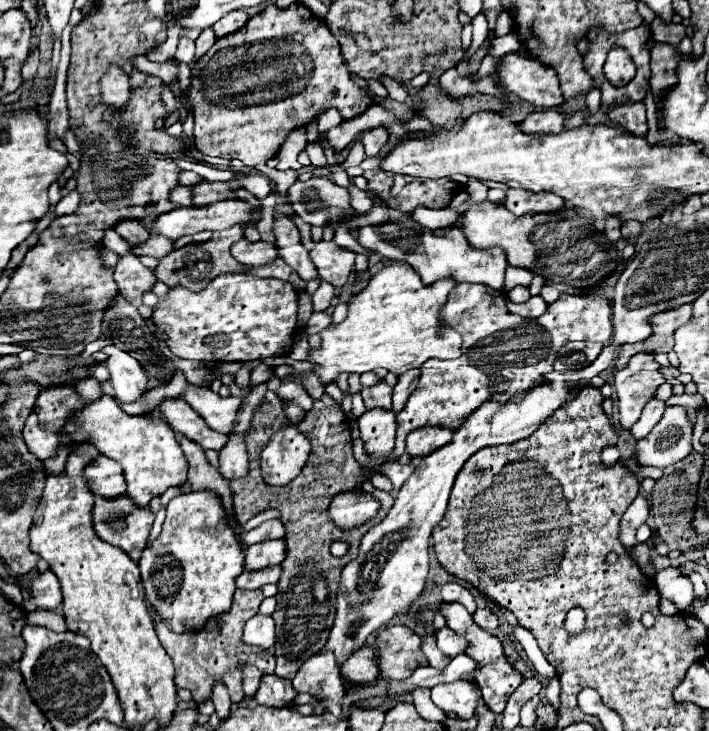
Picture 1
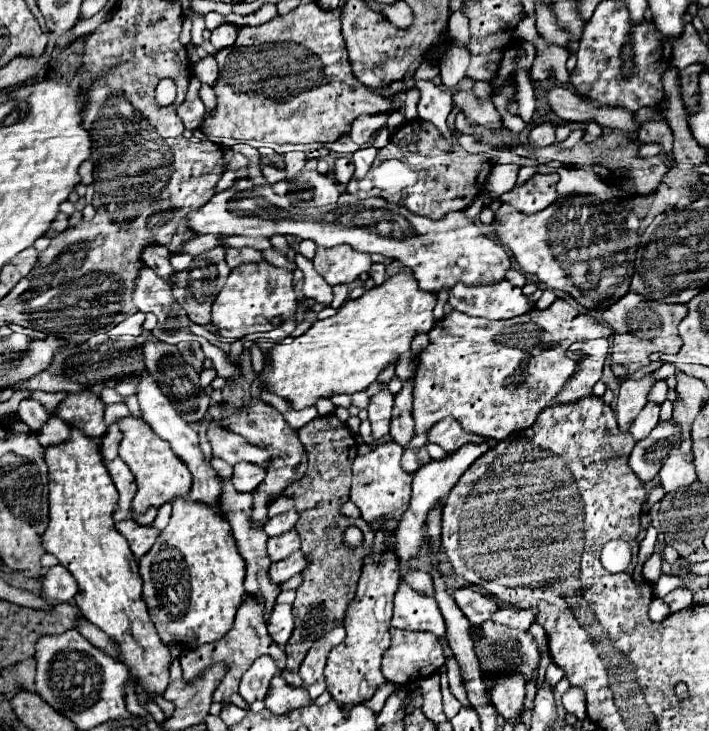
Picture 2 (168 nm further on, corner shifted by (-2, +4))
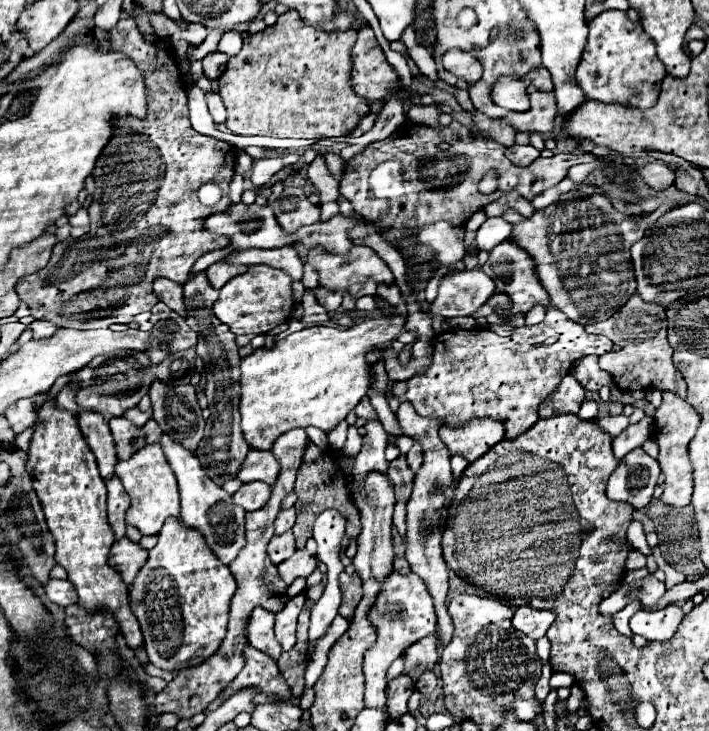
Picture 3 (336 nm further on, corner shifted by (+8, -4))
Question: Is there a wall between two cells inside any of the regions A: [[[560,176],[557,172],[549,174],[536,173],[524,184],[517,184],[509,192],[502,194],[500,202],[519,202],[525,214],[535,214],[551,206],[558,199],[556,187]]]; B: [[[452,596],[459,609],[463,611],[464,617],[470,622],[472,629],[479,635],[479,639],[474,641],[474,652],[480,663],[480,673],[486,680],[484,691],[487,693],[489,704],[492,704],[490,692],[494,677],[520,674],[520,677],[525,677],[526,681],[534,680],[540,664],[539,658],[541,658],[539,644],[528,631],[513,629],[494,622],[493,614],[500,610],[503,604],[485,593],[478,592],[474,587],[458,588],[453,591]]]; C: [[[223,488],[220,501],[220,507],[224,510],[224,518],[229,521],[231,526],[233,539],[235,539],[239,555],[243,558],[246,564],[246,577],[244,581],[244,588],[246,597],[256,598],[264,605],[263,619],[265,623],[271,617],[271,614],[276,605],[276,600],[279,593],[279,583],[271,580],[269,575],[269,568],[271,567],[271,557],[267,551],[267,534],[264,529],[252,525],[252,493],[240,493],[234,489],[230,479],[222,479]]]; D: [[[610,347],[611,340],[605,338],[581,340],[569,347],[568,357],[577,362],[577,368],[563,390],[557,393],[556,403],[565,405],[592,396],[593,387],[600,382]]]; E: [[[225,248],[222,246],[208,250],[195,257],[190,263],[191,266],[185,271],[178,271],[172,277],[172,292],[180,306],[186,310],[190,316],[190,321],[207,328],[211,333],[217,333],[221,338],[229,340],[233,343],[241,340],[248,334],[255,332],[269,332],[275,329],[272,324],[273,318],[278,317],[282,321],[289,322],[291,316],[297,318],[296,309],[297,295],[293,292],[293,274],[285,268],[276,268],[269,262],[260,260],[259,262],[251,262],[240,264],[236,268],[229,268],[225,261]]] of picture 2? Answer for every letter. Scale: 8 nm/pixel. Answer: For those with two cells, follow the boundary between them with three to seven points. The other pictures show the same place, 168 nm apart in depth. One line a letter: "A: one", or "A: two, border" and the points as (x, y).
A: one
B: one
C: one
D: one
E: two, border (232, 269), (228, 273), (224, 285), (216, 295), (209, 314), (211, 324), (217, 332)

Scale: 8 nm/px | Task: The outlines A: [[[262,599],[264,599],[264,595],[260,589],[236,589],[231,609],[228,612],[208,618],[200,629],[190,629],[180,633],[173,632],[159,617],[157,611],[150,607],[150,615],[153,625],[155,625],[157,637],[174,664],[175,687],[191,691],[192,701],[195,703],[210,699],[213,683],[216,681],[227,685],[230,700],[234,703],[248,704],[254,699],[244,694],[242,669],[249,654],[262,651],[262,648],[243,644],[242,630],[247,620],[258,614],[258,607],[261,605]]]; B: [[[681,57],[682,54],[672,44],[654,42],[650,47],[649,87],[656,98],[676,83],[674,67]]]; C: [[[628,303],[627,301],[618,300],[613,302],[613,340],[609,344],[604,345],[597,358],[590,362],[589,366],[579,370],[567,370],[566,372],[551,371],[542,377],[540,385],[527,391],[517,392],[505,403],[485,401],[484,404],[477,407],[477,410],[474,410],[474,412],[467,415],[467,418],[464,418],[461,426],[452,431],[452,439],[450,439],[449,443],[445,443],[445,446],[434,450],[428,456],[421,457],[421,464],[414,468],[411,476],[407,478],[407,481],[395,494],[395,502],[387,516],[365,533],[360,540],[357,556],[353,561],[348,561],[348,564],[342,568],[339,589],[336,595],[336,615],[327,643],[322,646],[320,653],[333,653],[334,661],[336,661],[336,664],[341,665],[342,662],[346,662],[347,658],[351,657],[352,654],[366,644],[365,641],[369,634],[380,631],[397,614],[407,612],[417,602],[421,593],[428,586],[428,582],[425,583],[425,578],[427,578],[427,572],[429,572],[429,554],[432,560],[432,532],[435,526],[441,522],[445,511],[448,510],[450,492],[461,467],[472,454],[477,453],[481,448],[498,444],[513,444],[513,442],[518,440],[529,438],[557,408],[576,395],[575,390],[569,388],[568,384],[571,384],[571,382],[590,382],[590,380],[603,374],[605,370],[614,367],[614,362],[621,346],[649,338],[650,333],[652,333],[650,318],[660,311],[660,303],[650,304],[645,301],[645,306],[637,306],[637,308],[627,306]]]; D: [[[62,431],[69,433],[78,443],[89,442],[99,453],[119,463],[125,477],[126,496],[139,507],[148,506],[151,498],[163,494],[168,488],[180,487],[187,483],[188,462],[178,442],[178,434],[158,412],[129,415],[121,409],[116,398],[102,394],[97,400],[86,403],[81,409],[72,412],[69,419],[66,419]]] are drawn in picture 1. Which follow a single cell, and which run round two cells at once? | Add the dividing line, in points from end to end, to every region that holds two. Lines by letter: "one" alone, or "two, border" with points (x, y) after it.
A: one
B: one
C: one
D: one

